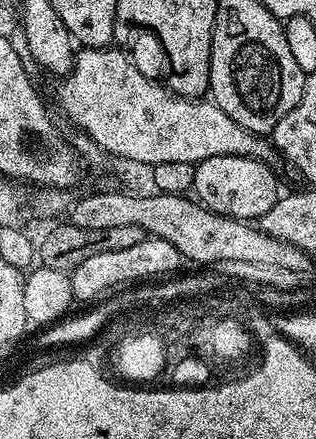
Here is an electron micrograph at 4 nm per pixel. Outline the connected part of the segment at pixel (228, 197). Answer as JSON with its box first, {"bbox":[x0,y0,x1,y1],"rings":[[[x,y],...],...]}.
{"bbox":[192,156,282,222],"rings":[[[219,156],[206,158],[196,165],[192,192],[205,208],[230,219],[256,222],[282,195],[280,184],[272,173],[271,163],[249,156]]]}

